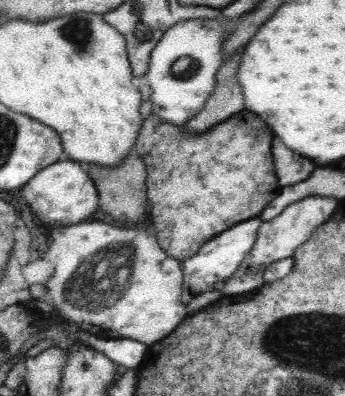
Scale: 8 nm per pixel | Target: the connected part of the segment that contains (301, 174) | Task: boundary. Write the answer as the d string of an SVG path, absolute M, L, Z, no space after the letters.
M278 136L272 140L272 160L280 188L306 180L315 170L308 158L284 148Z

